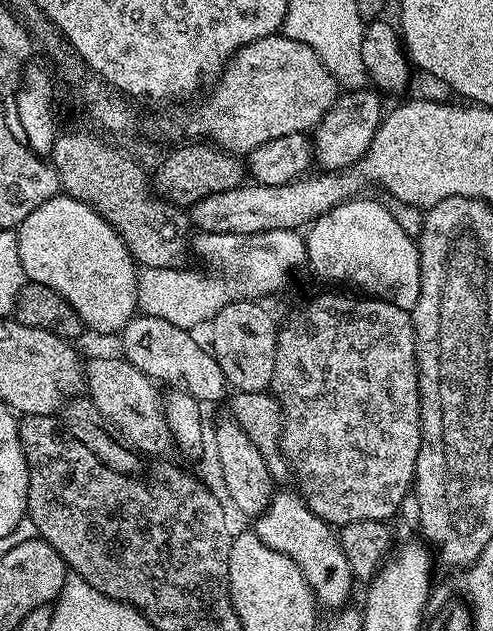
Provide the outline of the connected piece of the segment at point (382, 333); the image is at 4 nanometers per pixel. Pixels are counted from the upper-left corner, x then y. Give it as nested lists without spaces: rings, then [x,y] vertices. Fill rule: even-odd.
[[[337,291],[341,293],[321,293],[318,297],[313,297],[305,305],[305,310],[298,315],[294,321],[289,321],[286,325],[282,324],[277,330],[277,354],[275,355],[275,371],[273,372],[273,384],[271,392],[276,397],[279,407],[281,408],[281,449],[285,453],[285,460],[288,461],[292,476],[295,478],[296,488],[299,490],[301,497],[308,505],[311,511],[315,511],[315,515],[319,515],[319,519],[323,519],[334,527],[340,527],[347,523],[359,523],[367,519],[375,519],[376,521],[388,522],[389,517],[393,517],[401,509],[401,504],[405,501],[405,496],[410,496],[411,490],[414,488],[413,476],[415,475],[415,467],[419,459],[419,447],[421,446],[421,400],[419,399],[419,374],[417,374],[417,340],[415,339],[415,327],[410,310],[400,309],[386,301],[378,301],[372,297],[364,295],[352,295],[348,297],[348,292]]]

